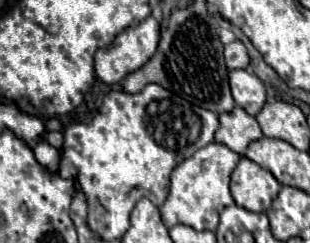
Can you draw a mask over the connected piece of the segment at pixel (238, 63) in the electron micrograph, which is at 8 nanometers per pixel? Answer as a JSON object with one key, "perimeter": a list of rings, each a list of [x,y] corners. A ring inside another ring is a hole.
{"perimeter":[[[233,41],[229,45],[225,45],[225,61],[227,61],[227,69],[247,69],[249,67],[249,55],[247,49],[241,41]]]}

